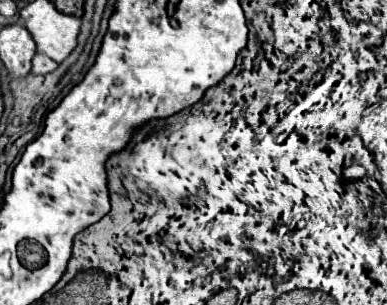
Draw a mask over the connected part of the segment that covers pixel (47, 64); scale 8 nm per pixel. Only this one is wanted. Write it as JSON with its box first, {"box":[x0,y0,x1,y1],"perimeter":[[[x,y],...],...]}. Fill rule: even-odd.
{"box":[31,53,59,75],"perimeter":[[[35,53],[31,73],[35,73],[35,75],[47,75],[47,73],[55,71],[57,67],[59,67],[59,63],[55,63],[53,59],[49,59],[47,55],[43,55],[43,53]]]}

